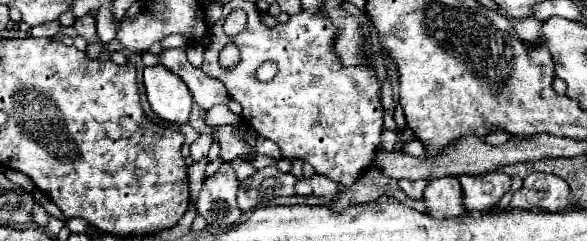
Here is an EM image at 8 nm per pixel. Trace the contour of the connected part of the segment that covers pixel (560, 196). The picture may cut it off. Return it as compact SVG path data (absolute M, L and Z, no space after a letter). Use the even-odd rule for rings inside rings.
M533 172L525 178L523 186L513 194L511 210L547 210L561 212L569 210L569 186L555 174Z

